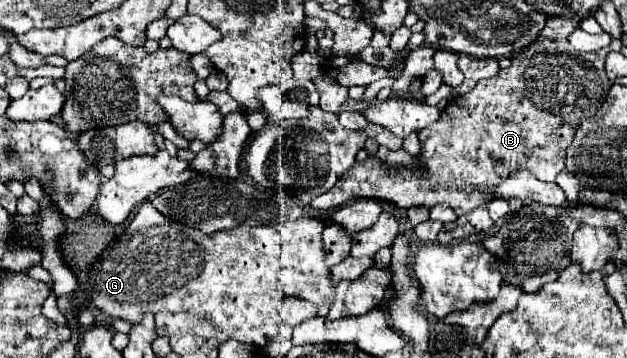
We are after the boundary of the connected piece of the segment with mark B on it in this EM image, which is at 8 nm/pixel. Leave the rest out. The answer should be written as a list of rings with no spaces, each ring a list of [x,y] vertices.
[[[550,16],[546,20],[544,30],[536,36],[532,44],[528,44],[524,50],[520,50],[514,58],[510,68],[498,70],[494,78],[480,80],[468,94],[454,98],[444,110],[440,120],[426,126],[420,132],[422,140],[422,152],[420,158],[428,166],[430,174],[414,174],[410,172],[410,178],[404,178],[404,170],[388,168],[380,160],[366,158],[364,162],[356,162],[350,172],[338,182],[338,186],[318,198],[312,200],[312,208],[316,210],[330,210],[344,200],[350,198],[376,198],[384,202],[392,202],[398,208],[412,208],[412,206],[426,206],[432,208],[440,202],[450,204],[456,216],[462,216],[478,206],[486,206],[494,200],[494,194],[514,170],[526,168],[534,172],[540,180],[556,180],[558,172],[566,168],[566,150],[574,142],[574,134],[580,128],[584,120],[590,120],[596,116],[596,112],[602,108],[606,94],[610,90],[610,80],[604,70],[604,58],[610,52],[598,50],[594,54],[582,54],[570,48],[568,36],[578,28],[576,16]]]

